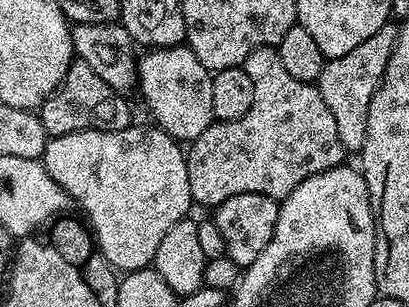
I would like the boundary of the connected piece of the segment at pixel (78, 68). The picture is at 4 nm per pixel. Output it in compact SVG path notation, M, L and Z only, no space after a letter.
M73 60L60 87L38 108L42 128L53 138L83 130L124 130L134 122L132 110L124 98L127 97L121 91L94 76L90 64Z

